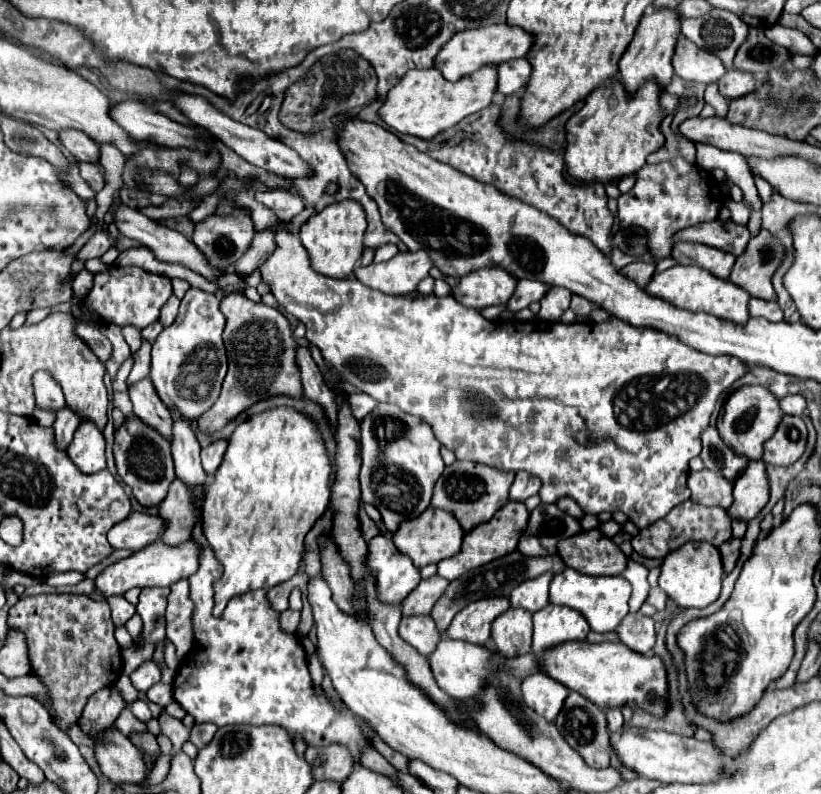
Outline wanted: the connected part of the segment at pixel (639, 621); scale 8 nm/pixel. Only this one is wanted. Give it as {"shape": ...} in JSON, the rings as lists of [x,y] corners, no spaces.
{"shape":[[[641,612],[627,614],[615,632],[619,640],[631,650],[637,650],[639,654],[651,654],[655,644],[655,626],[651,618],[643,616]]]}

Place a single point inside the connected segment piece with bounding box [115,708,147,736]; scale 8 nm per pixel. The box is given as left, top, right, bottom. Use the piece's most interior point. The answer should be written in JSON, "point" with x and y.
{"point":[127,724]}

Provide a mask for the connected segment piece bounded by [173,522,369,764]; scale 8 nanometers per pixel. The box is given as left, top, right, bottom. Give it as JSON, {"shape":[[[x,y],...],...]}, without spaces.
{"shape":[[[201,522],[195,524],[193,536],[199,546],[203,546],[203,554],[199,554],[199,570],[189,578],[191,584],[191,600],[195,602],[195,614],[193,614],[193,630],[195,630],[195,642],[197,650],[189,654],[181,668],[179,674],[175,676],[173,682],[174,699],[195,718],[195,722],[213,722],[217,726],[225,724],[255,724],[257,722],[267,722],[267,724],[279,724],[283,726],[291,736],[301,734],[309,746],[327,746],[333,742],[341,742],[347,746],[359,764],[361,750],[369,746],[365,736],[361,734],[361,720],[351,714],[347,708],[339,714],[335,708],[329,704],[325,694],[315,696],[313,682],[307,670],[307,660],[303,646],[299,644],[299,638],[295,634],[285,634],[279,628],[279,614],[269,606],[267,596],[263,590],[255,590],[243,596],[235,596],[229,600],[227,608],[219,618],[211,614],[213,610],[213,582],[219,580],[223,566],[217,562],[207,538],[201,532]]]}

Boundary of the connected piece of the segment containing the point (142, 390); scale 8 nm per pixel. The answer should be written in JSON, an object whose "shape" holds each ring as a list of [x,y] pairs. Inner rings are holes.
{"shape":[[[145,378],[133,384],[129,388],[129,396],[131,396],[133,412],[137,414],[137,418],[141,418],[153,430],[159,430],[159,434],[163,434],[163,438],[169,438],[171,442],[171,414],[165,408],[165,404],[159,400],[159,396],[155,394],[151,380]]]}

